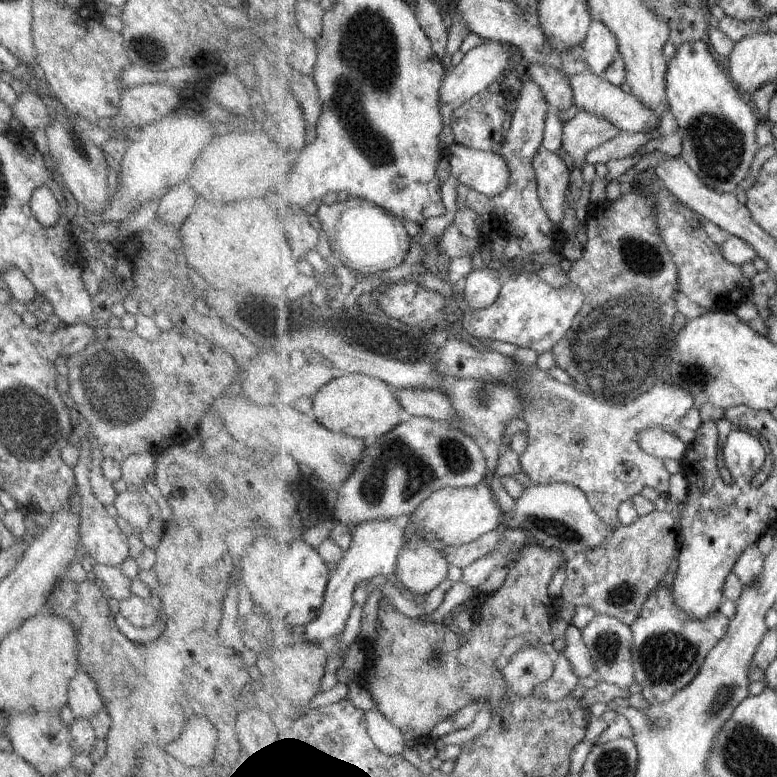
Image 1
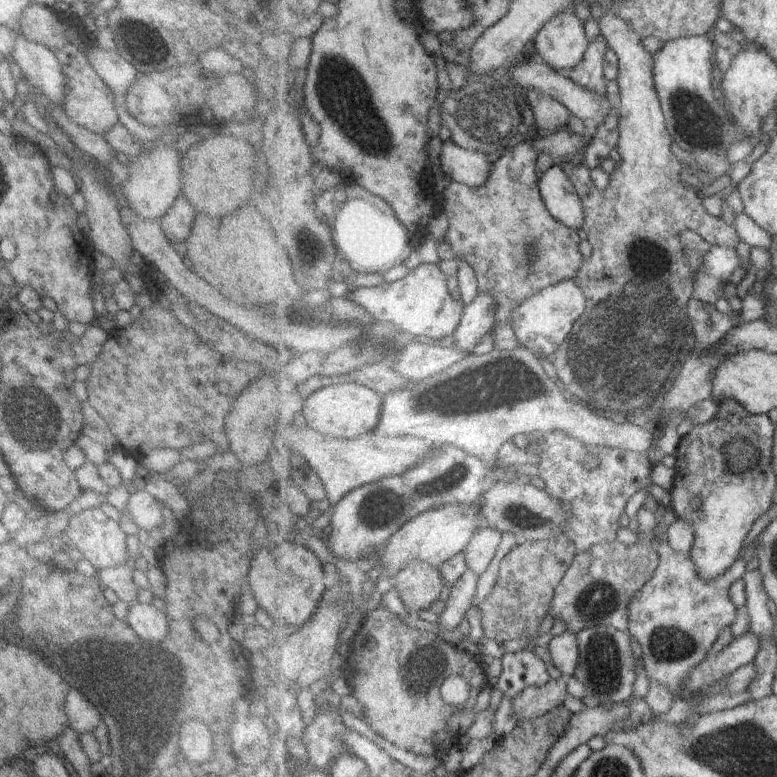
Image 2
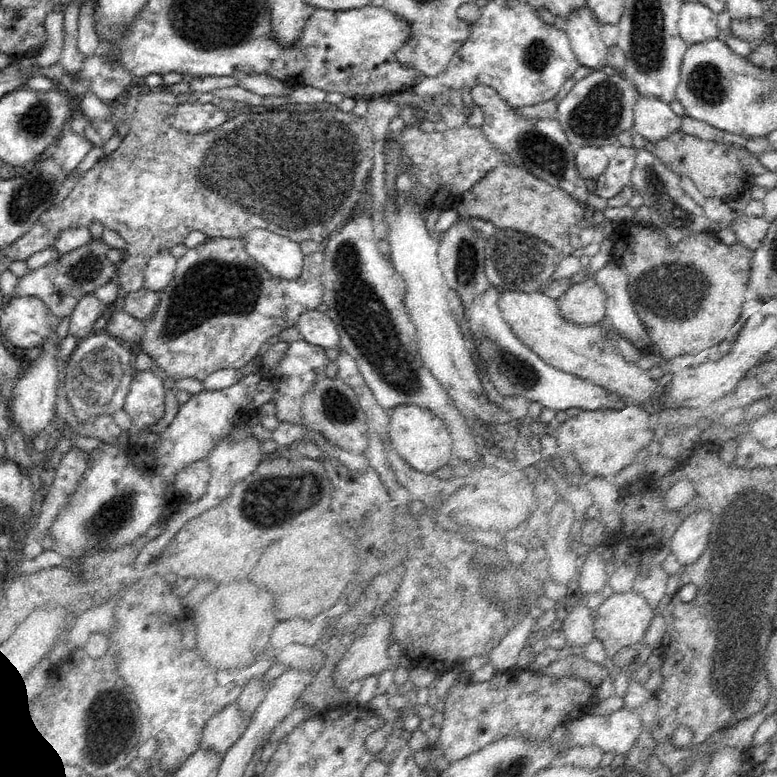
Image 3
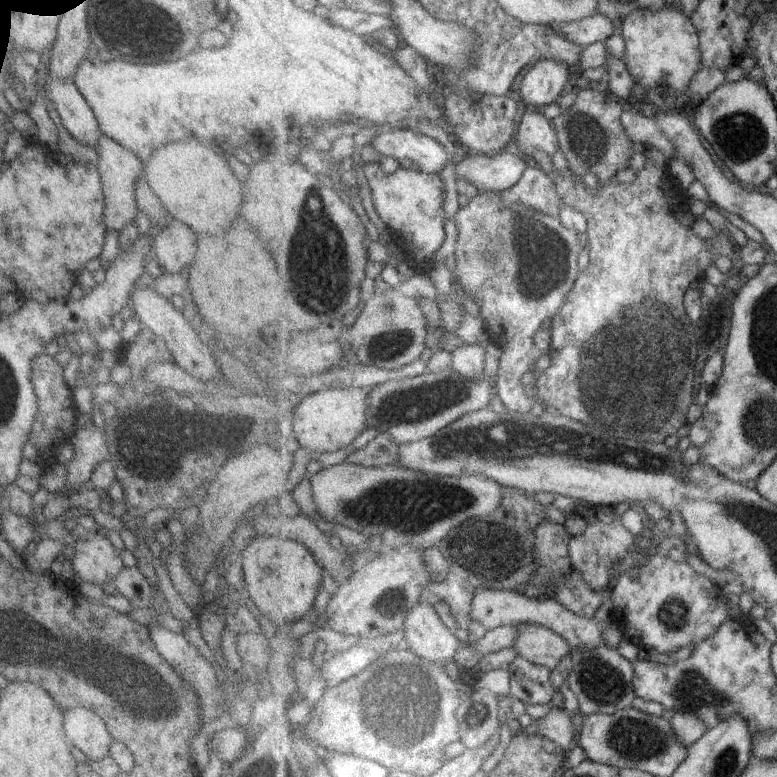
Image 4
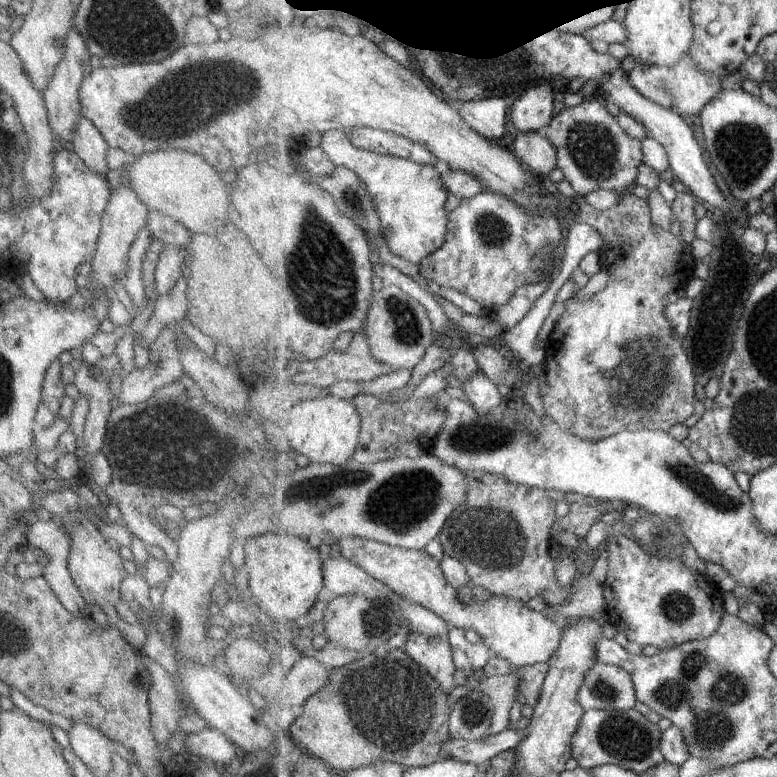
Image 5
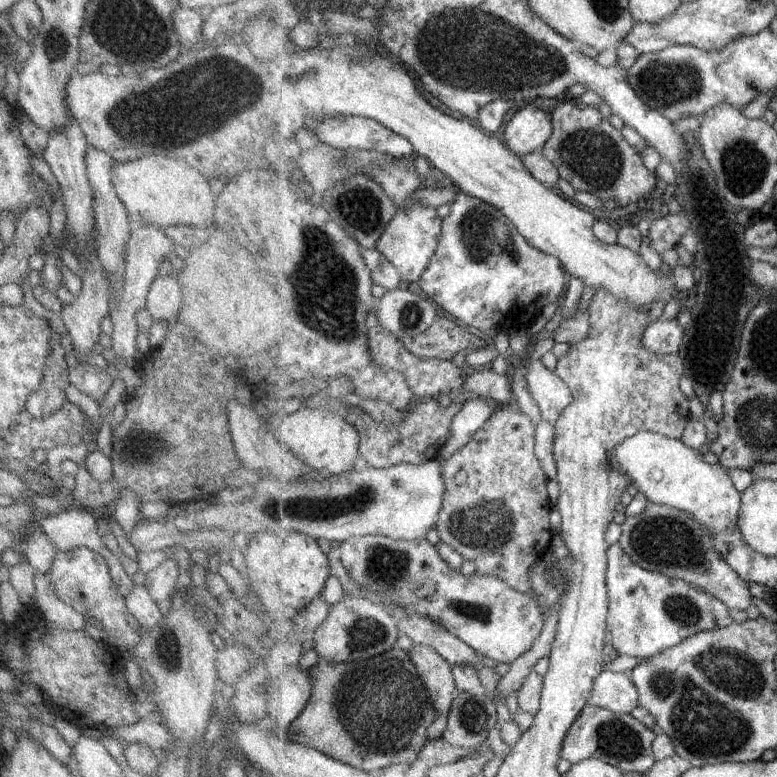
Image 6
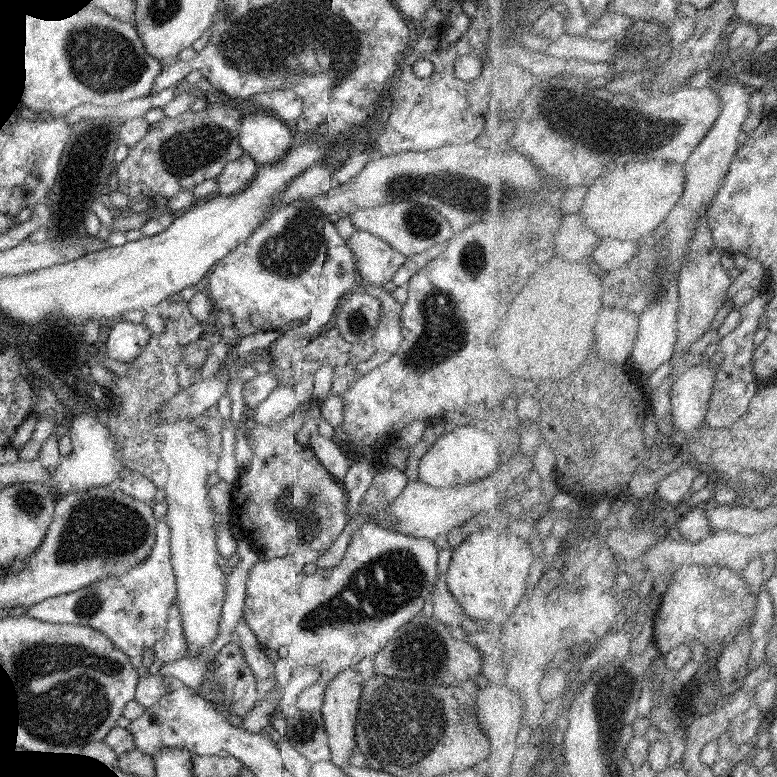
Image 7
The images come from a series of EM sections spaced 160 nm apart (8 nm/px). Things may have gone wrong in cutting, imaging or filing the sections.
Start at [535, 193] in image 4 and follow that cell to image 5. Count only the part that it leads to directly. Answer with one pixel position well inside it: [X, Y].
[492, 248]

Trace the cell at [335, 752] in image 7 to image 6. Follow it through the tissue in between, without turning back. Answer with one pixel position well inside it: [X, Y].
[436, 671]

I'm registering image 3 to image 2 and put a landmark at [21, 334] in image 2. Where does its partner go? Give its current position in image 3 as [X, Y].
[441, 753]

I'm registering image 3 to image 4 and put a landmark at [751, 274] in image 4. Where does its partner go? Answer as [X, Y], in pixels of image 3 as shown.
[174, 75]

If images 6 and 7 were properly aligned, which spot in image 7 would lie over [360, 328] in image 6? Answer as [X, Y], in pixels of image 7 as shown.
[415, 339]

